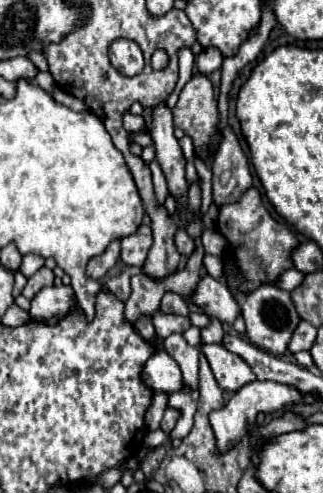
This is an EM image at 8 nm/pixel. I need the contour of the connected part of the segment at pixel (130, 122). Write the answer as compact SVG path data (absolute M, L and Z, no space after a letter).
M125 114L123 118L123 126L129 130L129 132L147 132L147 126L145 126L145 120L143 116L133 116L133 114Z

